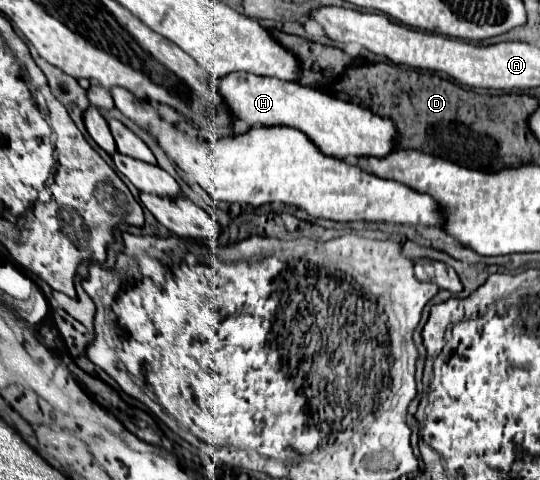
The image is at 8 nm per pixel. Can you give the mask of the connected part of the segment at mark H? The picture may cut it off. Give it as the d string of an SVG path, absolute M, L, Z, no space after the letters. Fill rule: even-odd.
M234 72L218 80L218 90L224 96L226 104L248 126L288 126L302 130L304 134L318 144L326 156L342 158L354 156L362 158L382 158L394 152L398 142L398 130L392 120L386 120L368 108L358 104L338 100L326 92L306 88L298 82L282 82L278 78L266 78L246 72Z

